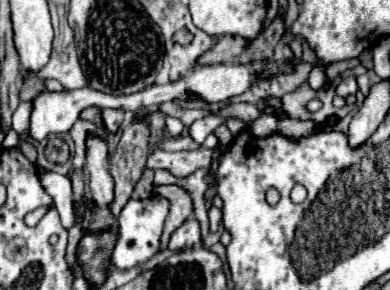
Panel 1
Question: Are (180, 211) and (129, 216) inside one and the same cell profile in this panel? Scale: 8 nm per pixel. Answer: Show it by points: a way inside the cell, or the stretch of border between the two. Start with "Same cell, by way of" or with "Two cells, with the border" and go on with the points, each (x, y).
Two cells, with the border (153, 193), (167, 197), (168, 201), (171, 201), (171, 209), (164, 227), (163, 237), (161, 238), (161, 250)

